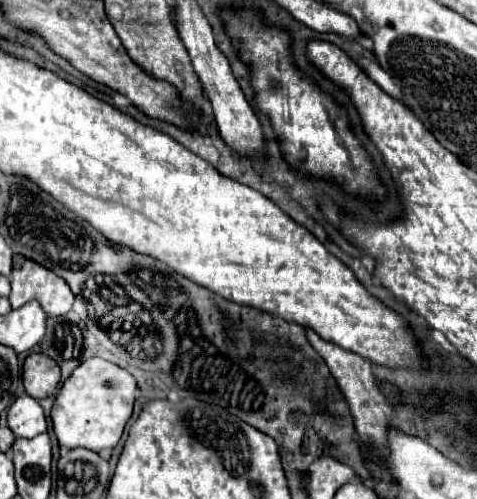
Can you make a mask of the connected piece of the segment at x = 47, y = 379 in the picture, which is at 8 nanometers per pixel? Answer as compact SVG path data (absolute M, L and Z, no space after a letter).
M32 353L24 361L24 387L36 399L56 395L60 383L60 365L44 353Z

